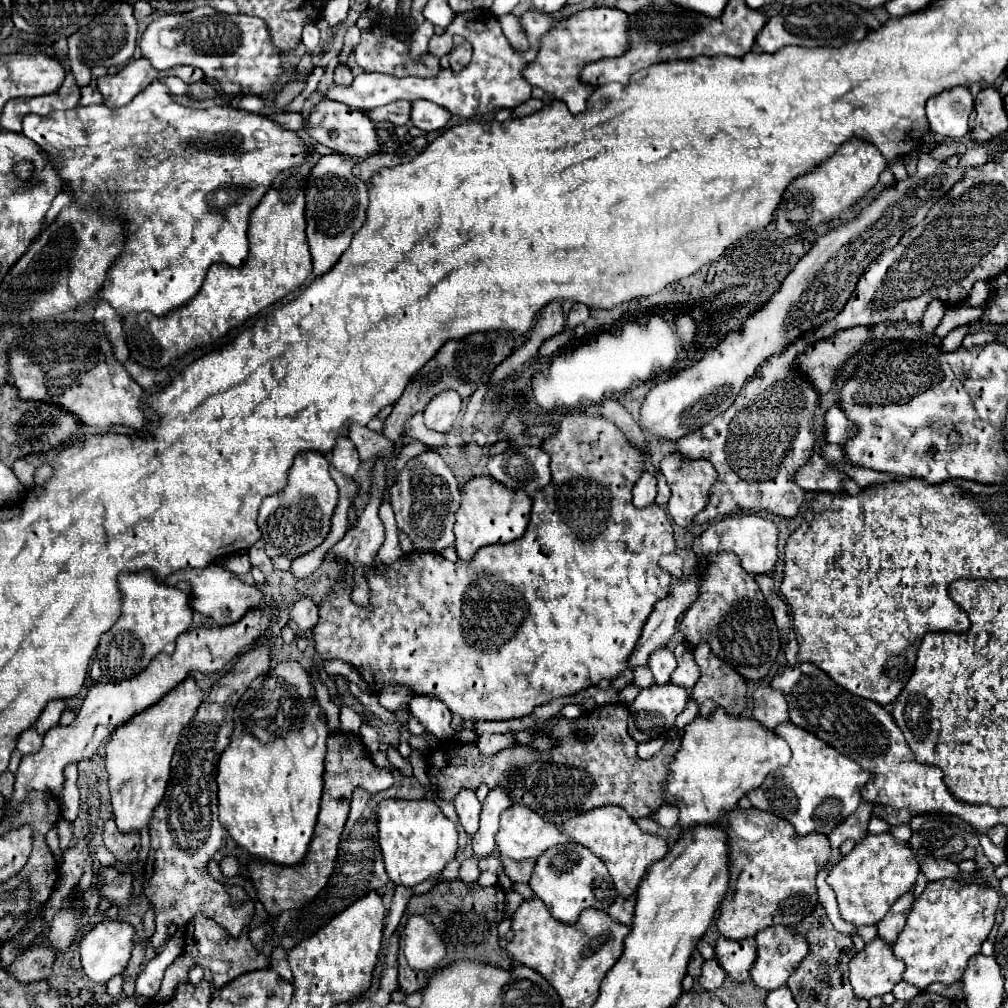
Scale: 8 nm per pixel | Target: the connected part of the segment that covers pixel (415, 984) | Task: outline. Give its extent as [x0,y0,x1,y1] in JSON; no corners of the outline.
[398,950,428,994]

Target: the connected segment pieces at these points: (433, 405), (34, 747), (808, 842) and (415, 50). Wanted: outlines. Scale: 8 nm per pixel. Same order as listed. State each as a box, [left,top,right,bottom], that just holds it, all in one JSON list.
[[424,390,462,432],[16,728,42,756],[716,808,830,940],[410,22,434,58]]

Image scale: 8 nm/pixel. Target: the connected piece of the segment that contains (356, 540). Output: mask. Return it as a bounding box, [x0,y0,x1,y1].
[326,462,386,606]

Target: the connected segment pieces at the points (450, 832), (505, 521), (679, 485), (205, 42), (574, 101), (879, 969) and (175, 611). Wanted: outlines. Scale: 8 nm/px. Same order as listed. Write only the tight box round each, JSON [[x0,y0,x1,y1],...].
[[378,798,458,886],[454,476,532,562],[660,454,716,528],[140,6,282,96],[524,6,630,114],[850,938,904,1000],[96,570,192,680]]

